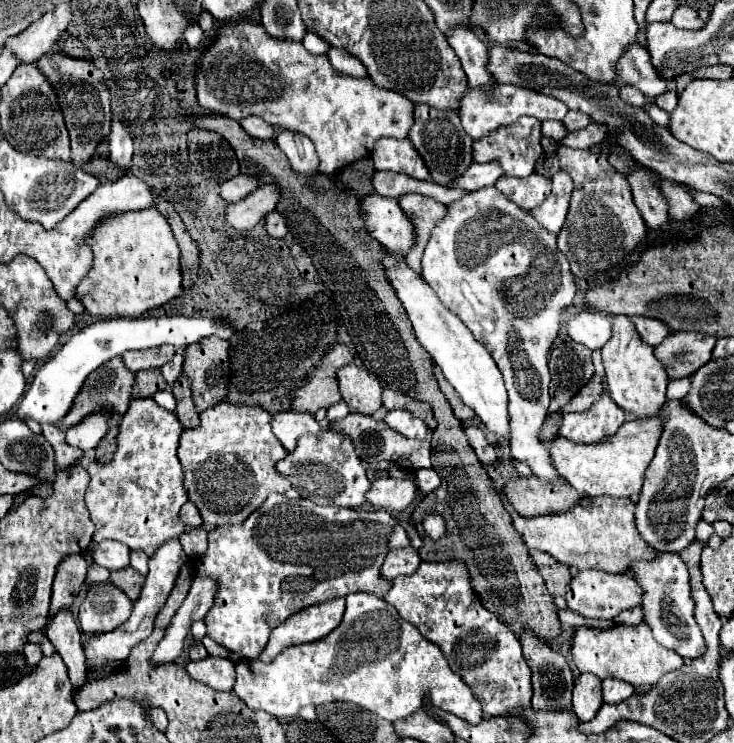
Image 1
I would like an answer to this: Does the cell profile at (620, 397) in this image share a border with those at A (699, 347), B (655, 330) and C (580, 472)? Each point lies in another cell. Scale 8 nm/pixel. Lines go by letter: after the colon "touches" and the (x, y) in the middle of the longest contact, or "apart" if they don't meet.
A: touches (661, 364)
B: touches (639, 335)
C: touches (643, 418)

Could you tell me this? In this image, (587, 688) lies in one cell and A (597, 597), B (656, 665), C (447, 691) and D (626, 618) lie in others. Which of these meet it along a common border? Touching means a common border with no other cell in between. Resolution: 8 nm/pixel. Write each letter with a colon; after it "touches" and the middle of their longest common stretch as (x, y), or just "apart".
A: apart
B: touches (593, 674)
C: apart
D: apart

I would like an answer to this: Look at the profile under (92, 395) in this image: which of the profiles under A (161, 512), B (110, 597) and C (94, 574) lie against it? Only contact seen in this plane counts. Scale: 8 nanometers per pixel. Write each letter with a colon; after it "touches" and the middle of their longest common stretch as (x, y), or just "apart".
A: touches (126, 410)
B: apart
C: apart

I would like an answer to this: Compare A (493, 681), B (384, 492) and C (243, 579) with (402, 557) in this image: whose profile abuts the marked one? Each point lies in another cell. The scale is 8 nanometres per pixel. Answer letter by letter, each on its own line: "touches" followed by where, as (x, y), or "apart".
A: touches (407, 574)
B: apart
C: touches (385, 557)

